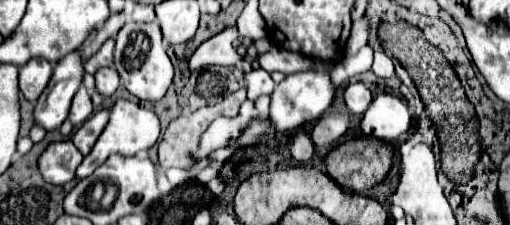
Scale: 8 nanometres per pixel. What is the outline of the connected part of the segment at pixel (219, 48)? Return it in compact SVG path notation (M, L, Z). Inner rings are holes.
M228 27L220 31L218 35L204 41L194 55L188 61L190 71L198 71L204 65L238 65L243 61L244 56L240 55L234 47L234 41L238 39L238 29Z

